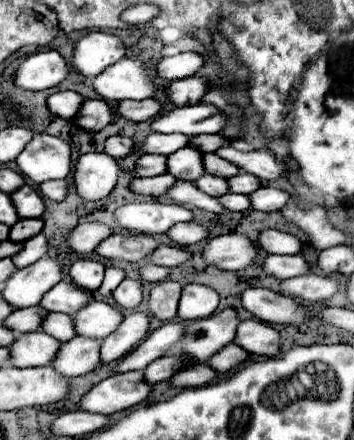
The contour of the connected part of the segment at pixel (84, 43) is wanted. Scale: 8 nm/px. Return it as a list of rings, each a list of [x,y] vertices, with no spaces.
[[[89,32],[73,48],[71,66],[75,72],[95,78],[107,66],[119,62],[125,56],[121,40],[109,32]]]

